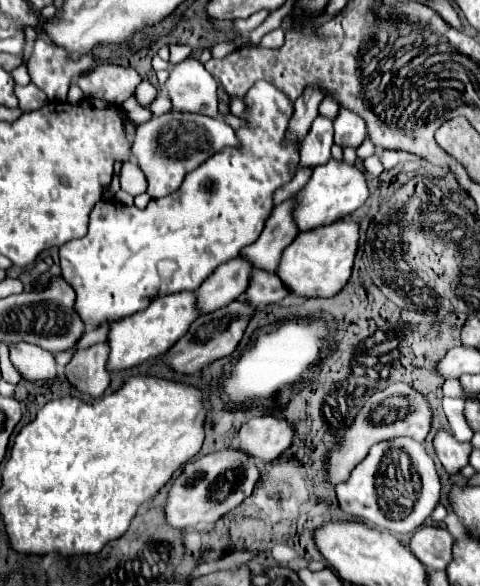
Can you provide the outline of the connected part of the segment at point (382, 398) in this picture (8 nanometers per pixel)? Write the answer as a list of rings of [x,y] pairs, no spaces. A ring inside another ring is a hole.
[[[395,382],[381,392],[375,392],[365,402],[363,410],[357,414],[353,424],[347,428],[343,442],[327,458],[327,472],[331,484],[347,480],[349,472],[367,456],[369,448],[377,442],[391,440],[395,436],[415,436],[415,440],[423,442],[431,430],[431,418],[433,418],[433,410],[427,398],[405,382]]]

